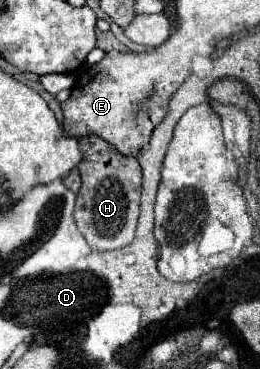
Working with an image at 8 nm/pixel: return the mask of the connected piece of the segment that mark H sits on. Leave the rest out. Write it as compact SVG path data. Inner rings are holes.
M79 139L79 143L81 143L83 159L77 165L77 169L81 173L83 185L81 185L81 191L77 195L75 223L77 223L79 231L85 235L91 249L99 249L99 251L121 249L133 241L137 219L139 219L139 197L141 197L139 161L135 157L123 157L123 155L111 151L111 147L107 147L107 143L103 143L103 139Z

